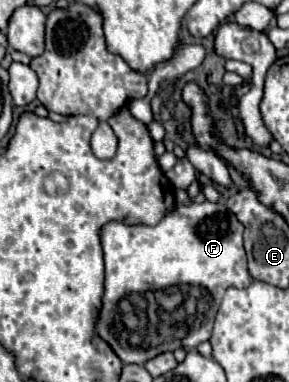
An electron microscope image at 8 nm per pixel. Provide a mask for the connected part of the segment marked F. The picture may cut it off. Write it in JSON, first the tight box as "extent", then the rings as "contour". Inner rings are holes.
{"extent":[96,200,252,364],"contour":[[[206,200],[190,206],[178,204],[174,212],[164,216],[156,226],[126,226],[122,222],[110,222],[102,228],[102,248],[106,262],[106,290],[96,332],[114,348],[124,364],[144,364],[162,352],[196,348],[210,338],[224,292],[230,286],[246,288],[252,284],[242,246],[242,224],[222,202]]]}

